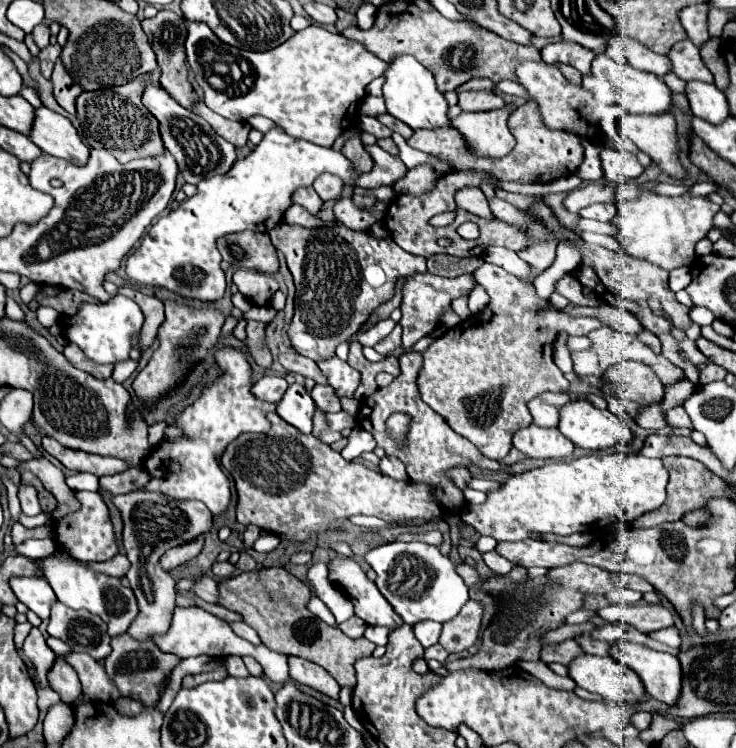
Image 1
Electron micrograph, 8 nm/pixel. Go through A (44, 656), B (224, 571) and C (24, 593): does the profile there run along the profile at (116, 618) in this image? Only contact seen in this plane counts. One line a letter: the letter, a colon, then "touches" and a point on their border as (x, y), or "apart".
A: apart
B: apart
C: touches (51, 587)

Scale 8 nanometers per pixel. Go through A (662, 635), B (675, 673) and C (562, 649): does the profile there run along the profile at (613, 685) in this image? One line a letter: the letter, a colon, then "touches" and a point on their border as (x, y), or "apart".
A: apart
B: touches (633, 671)
C: touches (575, 658)

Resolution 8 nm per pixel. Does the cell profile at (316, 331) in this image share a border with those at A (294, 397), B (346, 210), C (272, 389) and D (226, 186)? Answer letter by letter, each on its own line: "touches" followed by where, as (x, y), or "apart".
A: apart
B: touches (351, 228)
C: apart
D: touches (275, 226)

